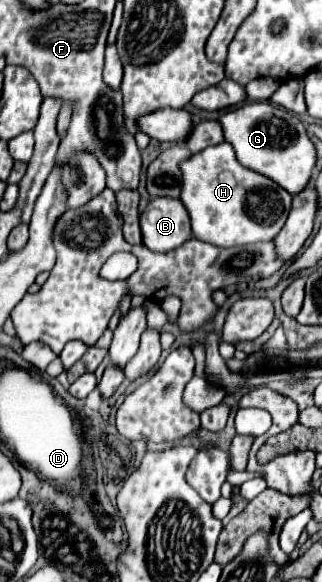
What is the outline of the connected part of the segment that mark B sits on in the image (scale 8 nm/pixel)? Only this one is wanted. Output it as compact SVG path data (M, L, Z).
M151 199L141 213L143 243L153 251L173 251L193 237L187 209L179 199Z

